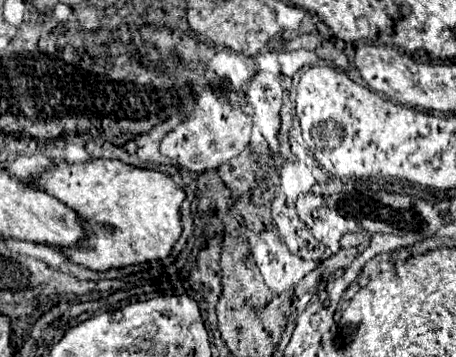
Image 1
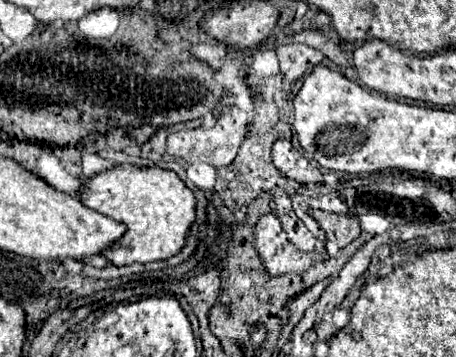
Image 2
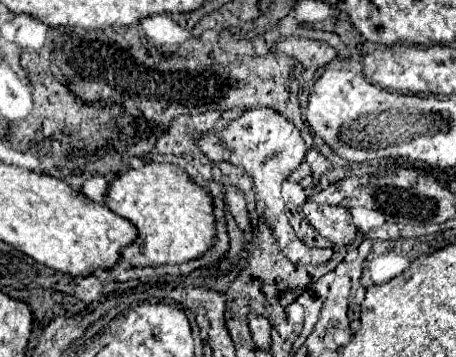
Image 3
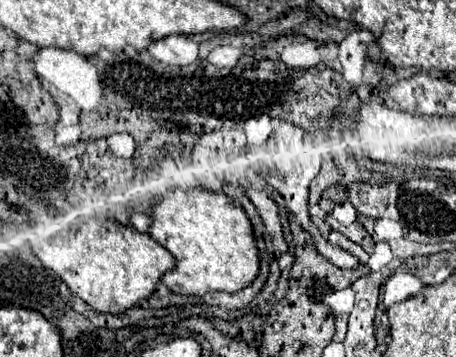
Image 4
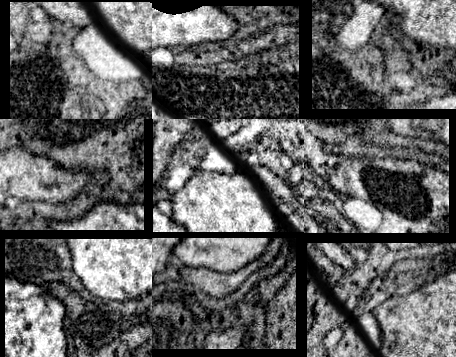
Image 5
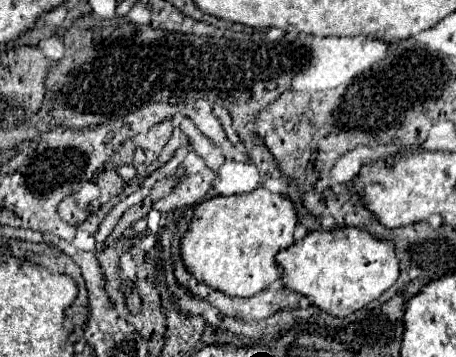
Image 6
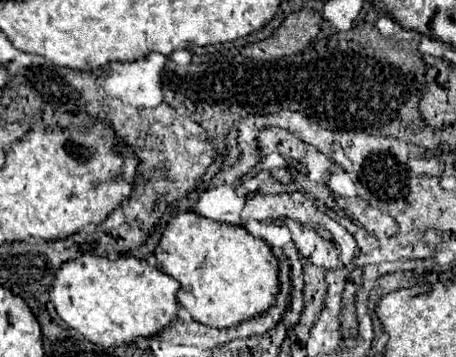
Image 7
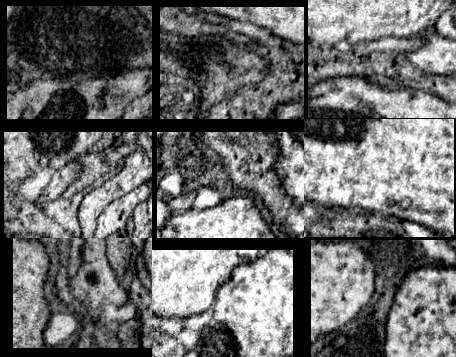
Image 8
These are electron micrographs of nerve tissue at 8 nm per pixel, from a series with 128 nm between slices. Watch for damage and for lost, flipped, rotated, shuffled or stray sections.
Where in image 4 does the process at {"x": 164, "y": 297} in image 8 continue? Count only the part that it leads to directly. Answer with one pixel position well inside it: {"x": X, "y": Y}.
{"x": 210, "y": 237}

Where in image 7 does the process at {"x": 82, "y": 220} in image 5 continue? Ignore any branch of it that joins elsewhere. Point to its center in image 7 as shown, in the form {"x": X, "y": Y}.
{"x": 112, "y": 303}

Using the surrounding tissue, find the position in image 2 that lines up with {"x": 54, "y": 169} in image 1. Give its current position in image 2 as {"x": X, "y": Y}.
{"x": 56, "y": 170}

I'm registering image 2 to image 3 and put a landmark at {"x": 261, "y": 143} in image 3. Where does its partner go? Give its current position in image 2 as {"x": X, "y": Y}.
{"x": 256, "y": 147}

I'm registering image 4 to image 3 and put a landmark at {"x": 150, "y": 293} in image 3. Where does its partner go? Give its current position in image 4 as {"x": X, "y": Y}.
{"x": 172, "y": 316}

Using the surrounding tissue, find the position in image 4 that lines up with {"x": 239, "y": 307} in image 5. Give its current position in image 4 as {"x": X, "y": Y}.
{"x": 250, "y": 337}

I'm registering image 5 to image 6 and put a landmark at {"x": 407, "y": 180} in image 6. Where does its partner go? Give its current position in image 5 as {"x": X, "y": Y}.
{"x": 59, "y": 168}

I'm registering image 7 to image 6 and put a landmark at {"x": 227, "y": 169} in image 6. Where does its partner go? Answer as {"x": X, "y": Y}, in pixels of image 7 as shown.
{"x": 215, "y": 189}

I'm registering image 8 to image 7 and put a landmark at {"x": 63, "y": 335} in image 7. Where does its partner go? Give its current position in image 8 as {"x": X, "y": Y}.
{"x": 370, "y": 314}

